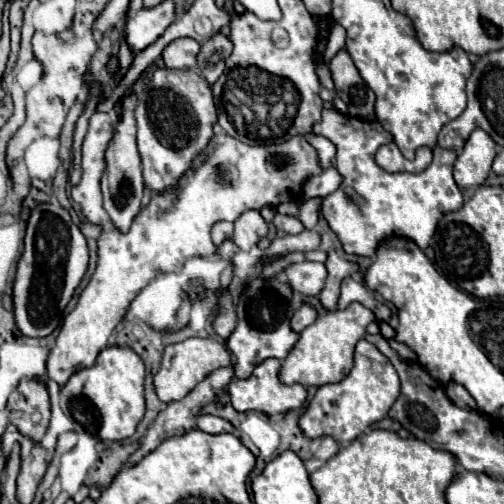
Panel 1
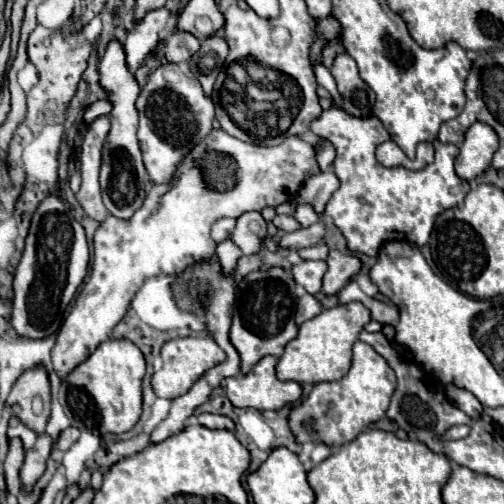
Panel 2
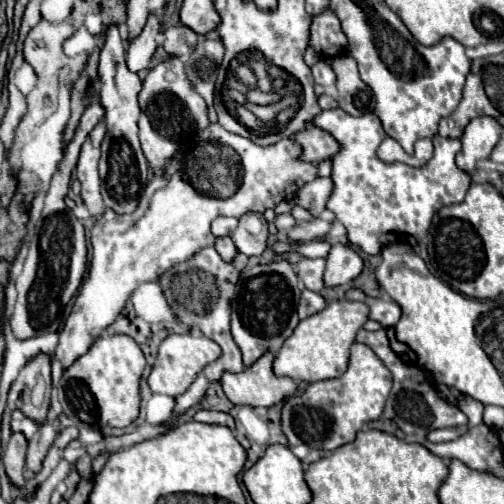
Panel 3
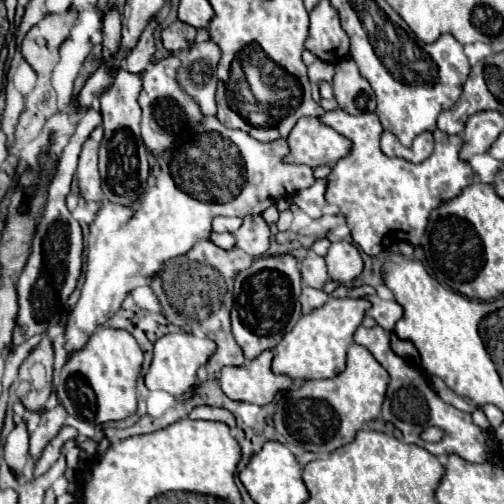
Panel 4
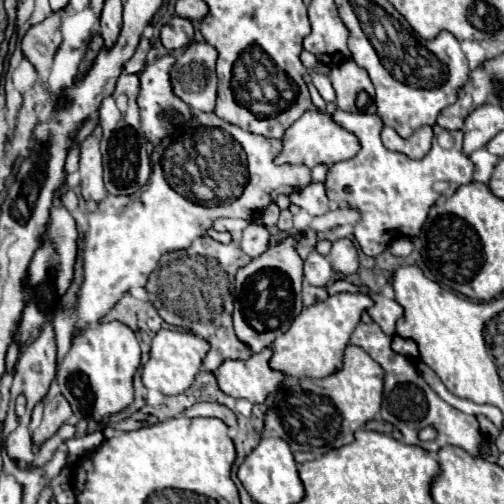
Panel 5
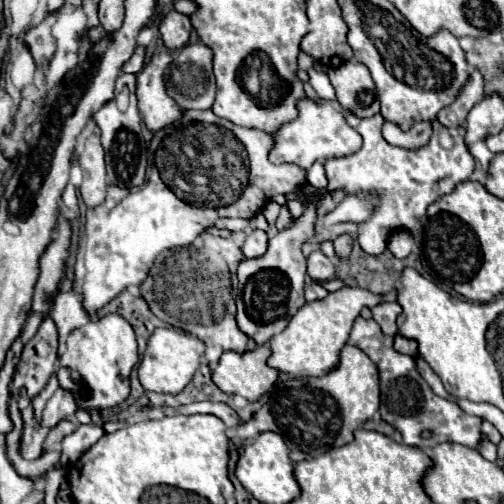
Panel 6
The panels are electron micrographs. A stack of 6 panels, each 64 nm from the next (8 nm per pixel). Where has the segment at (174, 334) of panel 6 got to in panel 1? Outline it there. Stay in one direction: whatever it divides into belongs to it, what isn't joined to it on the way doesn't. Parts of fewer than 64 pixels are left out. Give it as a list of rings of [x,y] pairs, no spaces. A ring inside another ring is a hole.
[[[188,338],[184,342],[178,344],[170,344],[164,350],[162,356],[162,366],[160,372],[154,376],[154,386],[156,386],[156,394],[160,400],[174,402],[174,400],[182,400],[188,392],[194,390],[196,384],[200,384],[210,372],[214,372],[216,368],[228,366],[232,364],[232,356],[226,350],[226,346],[218,340],[212,338]]]

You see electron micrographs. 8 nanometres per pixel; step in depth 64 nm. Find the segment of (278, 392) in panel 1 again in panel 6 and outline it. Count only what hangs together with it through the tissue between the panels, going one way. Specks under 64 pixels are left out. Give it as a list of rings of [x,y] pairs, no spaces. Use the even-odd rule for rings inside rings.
[[[260,346],[244,354],[224,352],[212,372],[212,380],[226,394],[240,394],[246,400],[256,402],[274,386],[280,374],[266,364],[268,356],[268,346]]]

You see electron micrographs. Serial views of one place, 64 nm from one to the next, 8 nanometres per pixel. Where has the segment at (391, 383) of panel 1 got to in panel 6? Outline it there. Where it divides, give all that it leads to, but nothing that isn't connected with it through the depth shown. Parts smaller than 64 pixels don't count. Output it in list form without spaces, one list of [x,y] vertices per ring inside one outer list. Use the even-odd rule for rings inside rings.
[[[346,344],[340,352],[340,364],[320,378],[294,378],[294,380],[278,380],[270,392],[270,400],[254,414],[248,424],[240,424],[236,436],[230,440],[232,448],[252,442],[260,432],[276,432],[282,436],[290,450],[300,450],[310,456],[318,456],[330,448],[344,446],[354,440],[354,430],[360,428],[366,420],[370,420],[380,406],[380,376],[378,366],[356,346]]]

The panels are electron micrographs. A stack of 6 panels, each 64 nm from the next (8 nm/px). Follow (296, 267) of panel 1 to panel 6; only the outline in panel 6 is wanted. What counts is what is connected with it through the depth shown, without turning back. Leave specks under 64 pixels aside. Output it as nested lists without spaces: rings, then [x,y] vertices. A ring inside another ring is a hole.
[[[320,250],[312,252],[308,256],[308,276],[314,282],[324,282],[324,280],[334,278],[334,264],[332,264],[332,260],[326,258]]]

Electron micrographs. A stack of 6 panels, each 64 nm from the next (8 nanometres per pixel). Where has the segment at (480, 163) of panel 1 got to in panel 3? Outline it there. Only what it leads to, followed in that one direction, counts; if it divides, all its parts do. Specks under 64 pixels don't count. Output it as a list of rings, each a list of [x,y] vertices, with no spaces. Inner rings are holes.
[[[488,116],[472,120],[460,138],[462,150],[456,156],[456,166],[460,170],[472,174],[476,164],[490,156],[490,152],[494,150],[494,146],[500,140],[500,134],[502,134],[502,128],[500,128],[500,124],[496,124],[496,120],[492,120]]]

